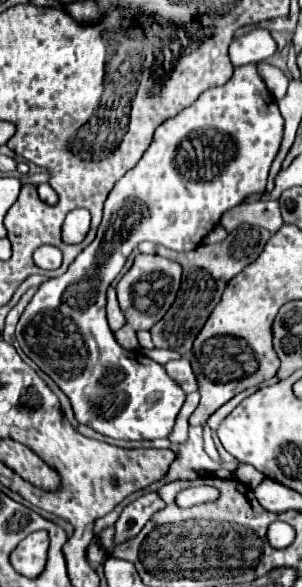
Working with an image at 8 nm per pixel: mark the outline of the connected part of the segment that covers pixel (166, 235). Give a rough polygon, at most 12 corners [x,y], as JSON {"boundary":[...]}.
{"boundary":[[257,65],[156,129],[96,239],[18,323],[80,423],[170,435],[186,393],[116,343],[140,241],[192,251],[264,193],[282,115]]}

